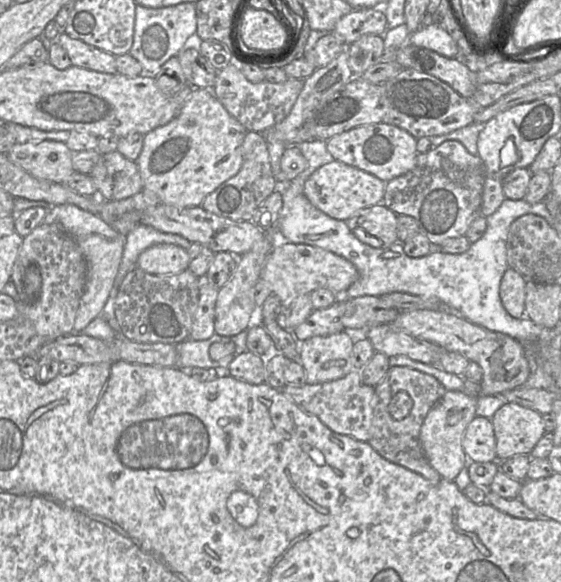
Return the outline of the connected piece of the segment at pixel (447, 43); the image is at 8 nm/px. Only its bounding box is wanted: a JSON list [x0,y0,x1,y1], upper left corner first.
[408,23,458,58]

